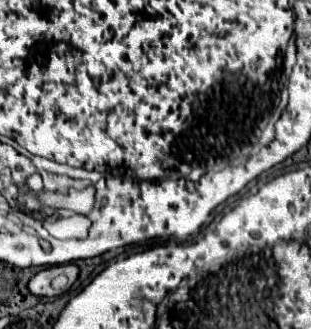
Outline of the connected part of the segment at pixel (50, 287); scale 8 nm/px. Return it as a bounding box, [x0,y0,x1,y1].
[28,265,78,297]

